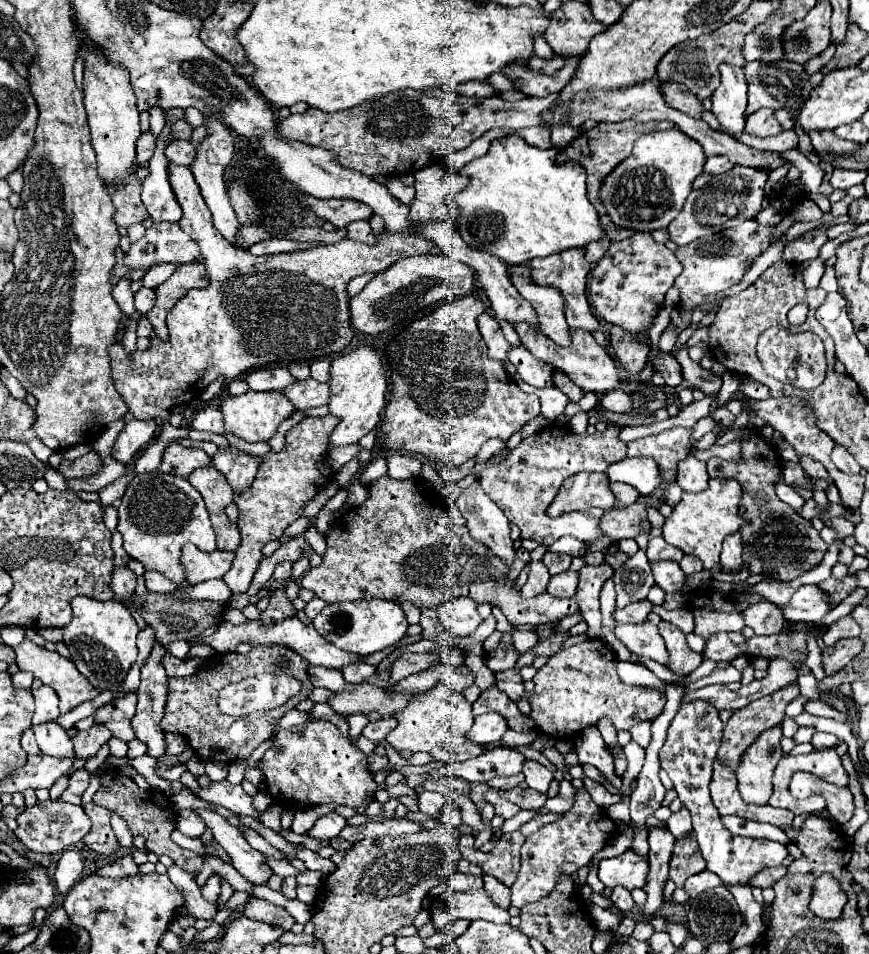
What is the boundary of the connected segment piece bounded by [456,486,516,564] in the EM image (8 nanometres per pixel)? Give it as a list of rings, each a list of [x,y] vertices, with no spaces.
[[[460,488],[456,504],[466,518],[470,536],[488,546],[506,564],[514,560],[514,546],[510,540],[510,524],[504,512],[484,494],[482,488]]]

